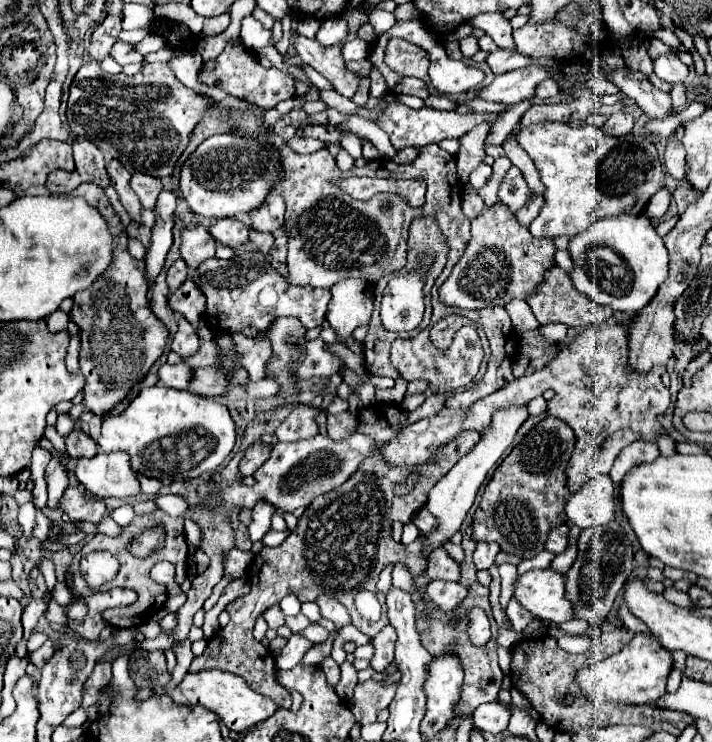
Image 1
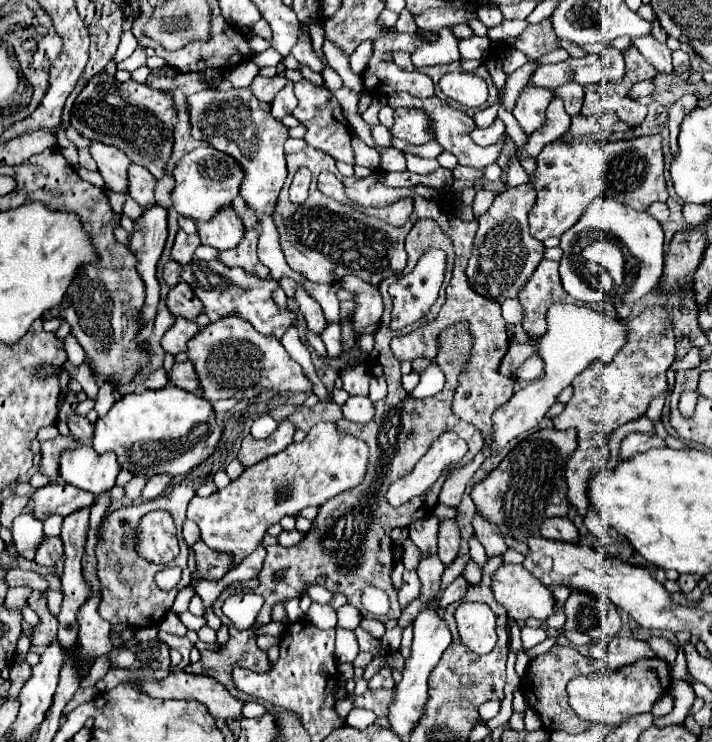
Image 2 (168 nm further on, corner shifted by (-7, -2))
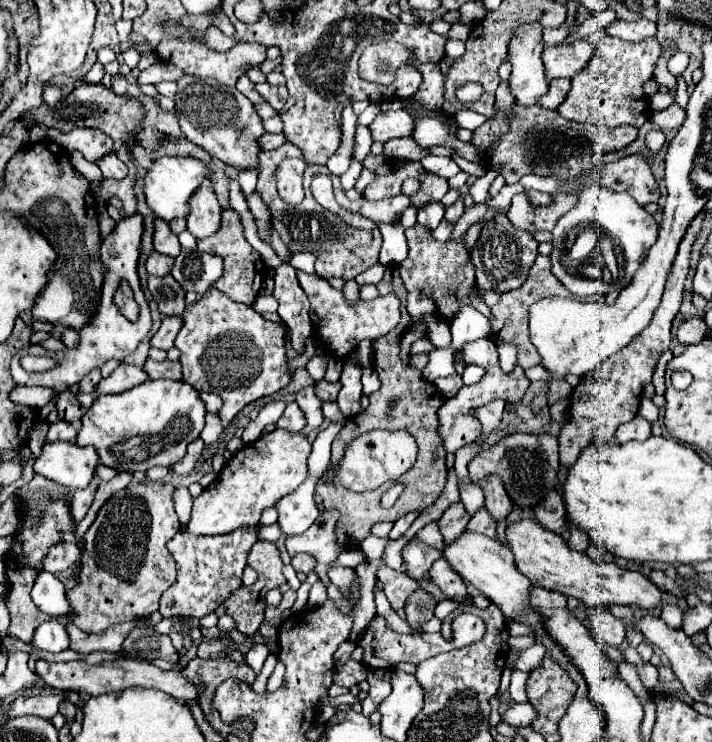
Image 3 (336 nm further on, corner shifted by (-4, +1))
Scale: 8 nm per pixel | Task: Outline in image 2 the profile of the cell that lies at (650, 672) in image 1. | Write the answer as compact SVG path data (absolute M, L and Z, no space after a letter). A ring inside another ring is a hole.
M648 658L648 660L636 660L636 664L624 666L622 670L606 670L602 674L588 674L588 676L578 676L568 684L568 696L570 696L570 706L574 712L592 724L620 724L630 716L650 712L652 704L668 692L672 684L668 664L658 660L658 658Z

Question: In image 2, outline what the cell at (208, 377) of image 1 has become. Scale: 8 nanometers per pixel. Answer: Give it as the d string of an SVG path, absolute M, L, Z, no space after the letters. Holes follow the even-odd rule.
M188 360L180 362L180 364L174 364L172 370L168 372L168 380L170 380L172 386L178 386L178 388L194 392L194 394L200 394L200 386L196 384L196 372L192 370L192 364Z

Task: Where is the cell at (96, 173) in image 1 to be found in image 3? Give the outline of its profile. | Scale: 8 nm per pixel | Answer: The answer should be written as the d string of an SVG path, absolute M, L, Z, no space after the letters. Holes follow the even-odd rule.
M71 151L71 153L69 153L69 159L71 159L71 165L73 165L81 175L85 175L89 181L97 181L97 179L103 177L101 171L99 171L99 167L97 167L95 163L89 163L79 151Z

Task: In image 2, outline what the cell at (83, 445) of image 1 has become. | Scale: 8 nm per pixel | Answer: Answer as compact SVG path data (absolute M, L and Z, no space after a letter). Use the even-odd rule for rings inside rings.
M72 414L66 418L66 424L70 428L70 434L80 442L88 442L92 438L92 424L88 422L86 416L78 416L78 414Z

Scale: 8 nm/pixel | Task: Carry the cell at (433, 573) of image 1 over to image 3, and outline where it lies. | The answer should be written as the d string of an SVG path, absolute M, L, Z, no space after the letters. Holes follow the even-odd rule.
M463 503L451 505L439 519L439 531L445 539L445 543L453 543L453 539L459 539L465 531L465 525L469 521L469 515L463 509Z

